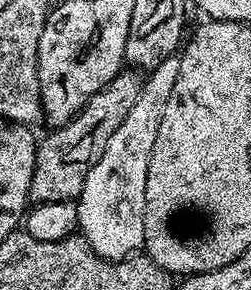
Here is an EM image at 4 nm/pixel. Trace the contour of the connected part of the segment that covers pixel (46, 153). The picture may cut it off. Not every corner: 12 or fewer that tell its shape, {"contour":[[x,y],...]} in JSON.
{"contour":[[124,68],[36,148],[33,203],[80,197],[144,78]]}

